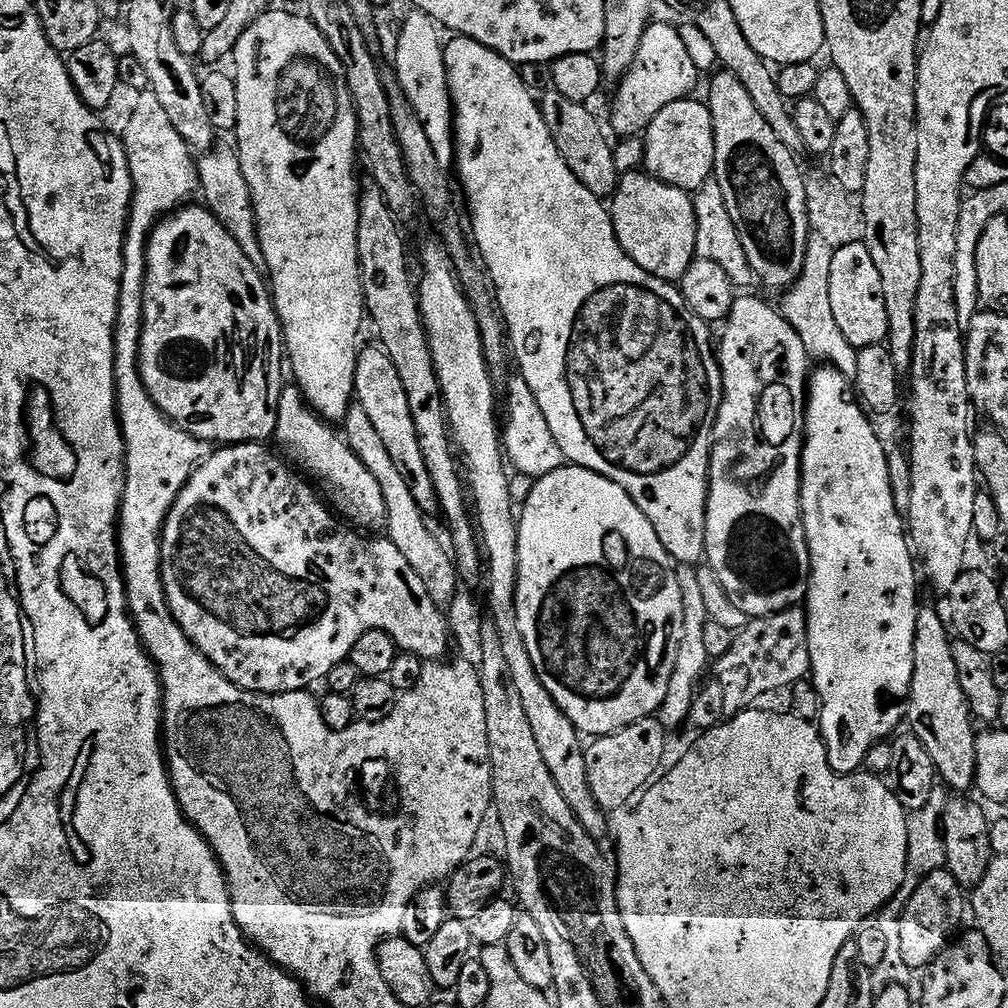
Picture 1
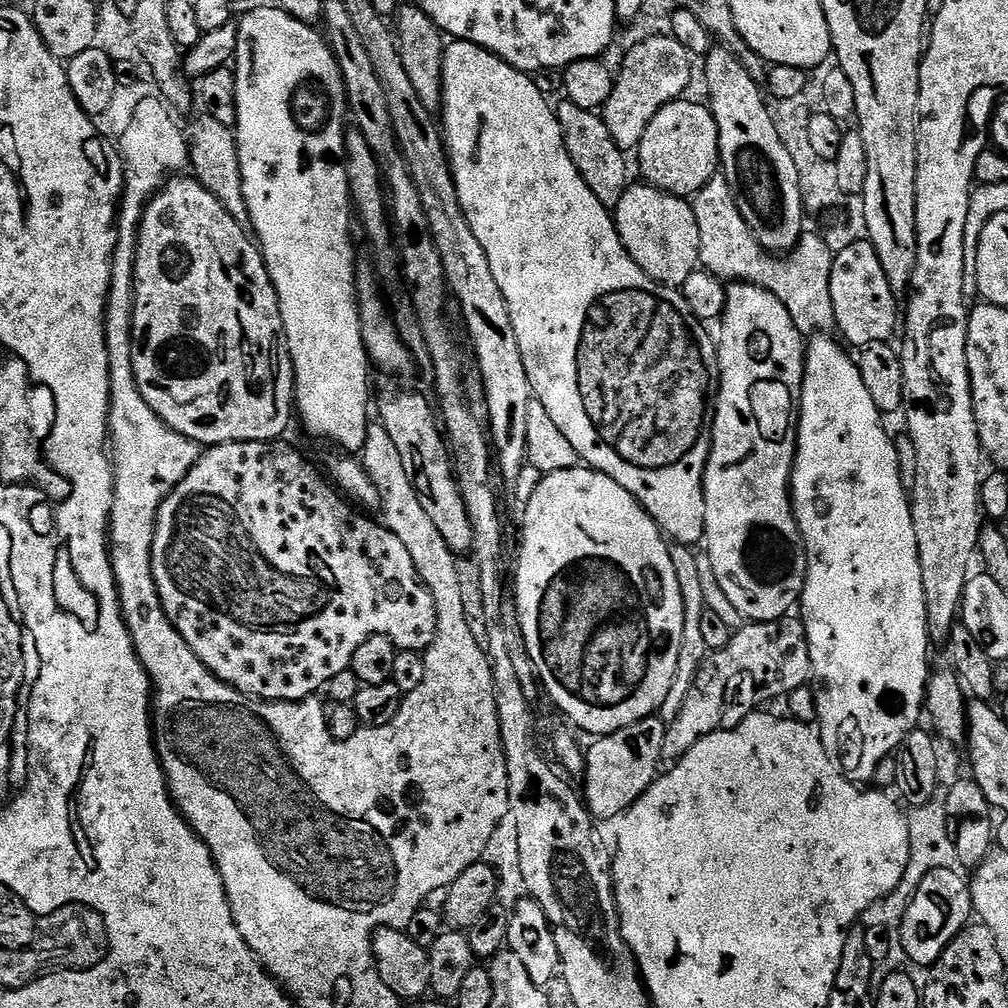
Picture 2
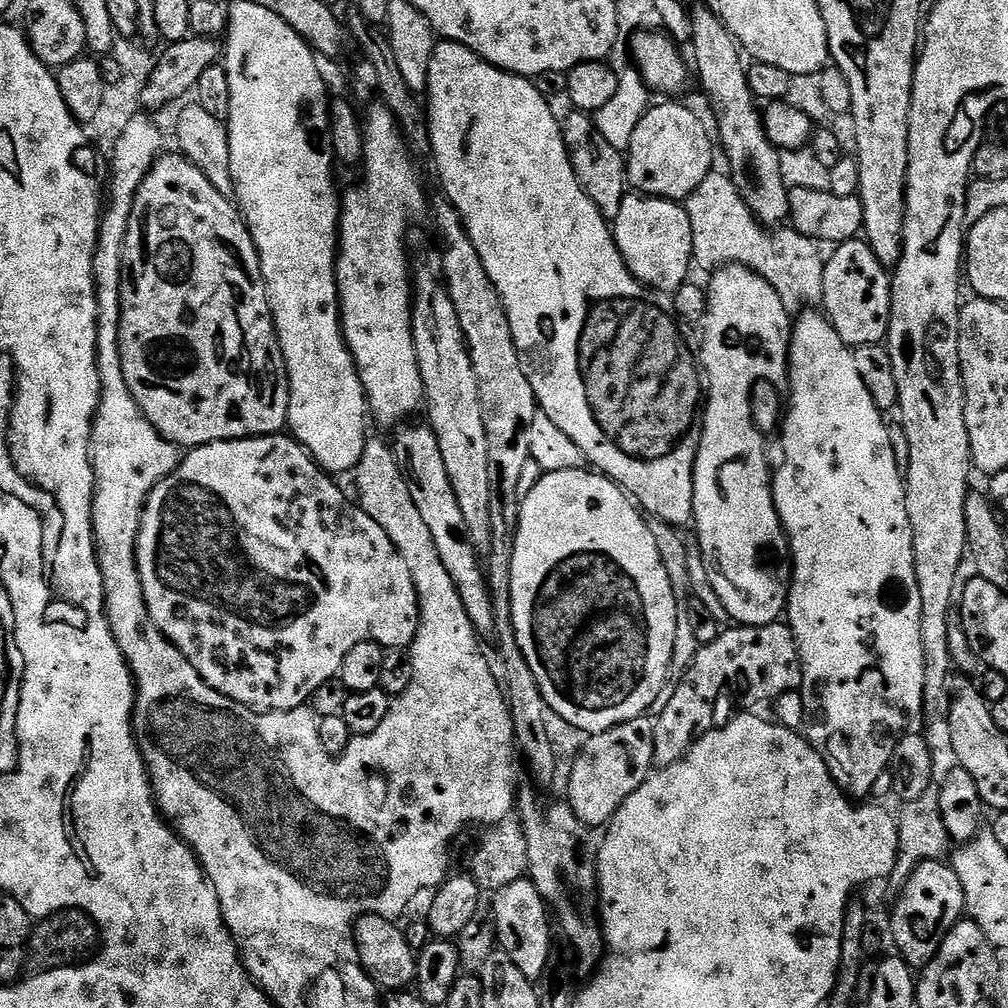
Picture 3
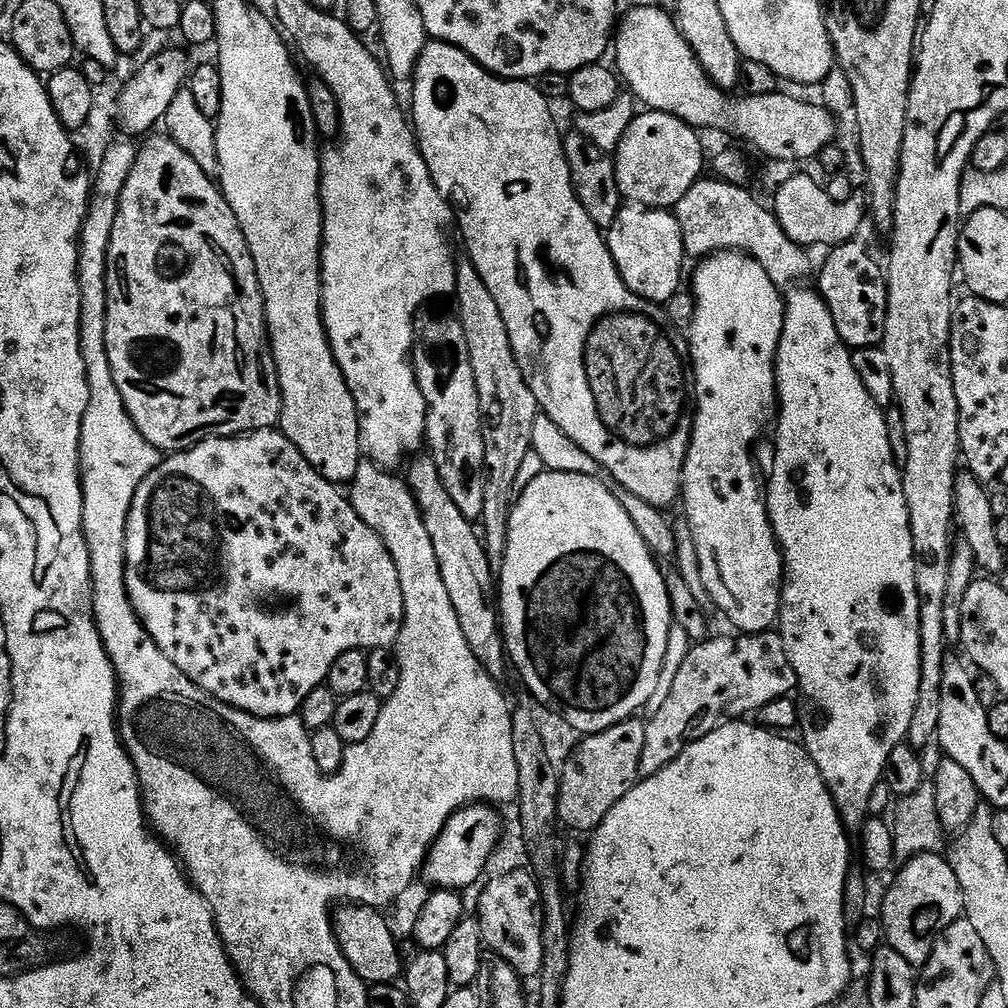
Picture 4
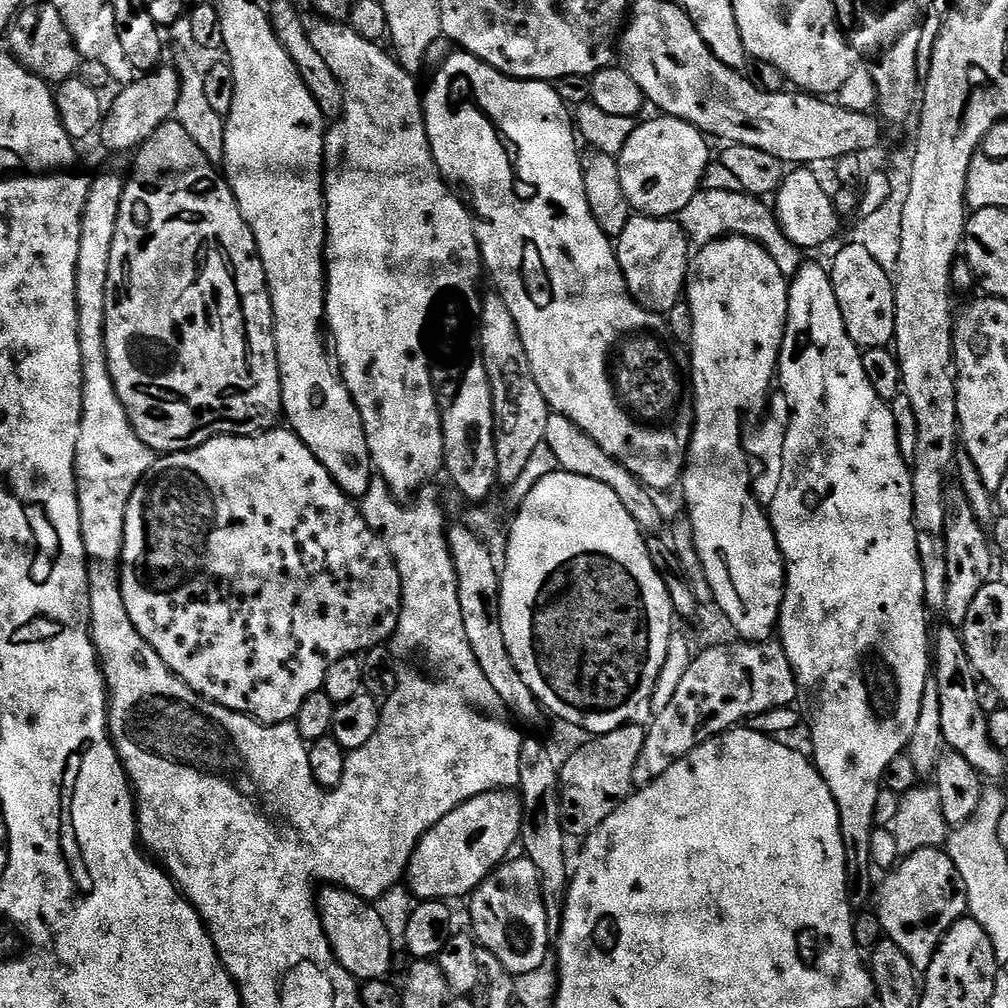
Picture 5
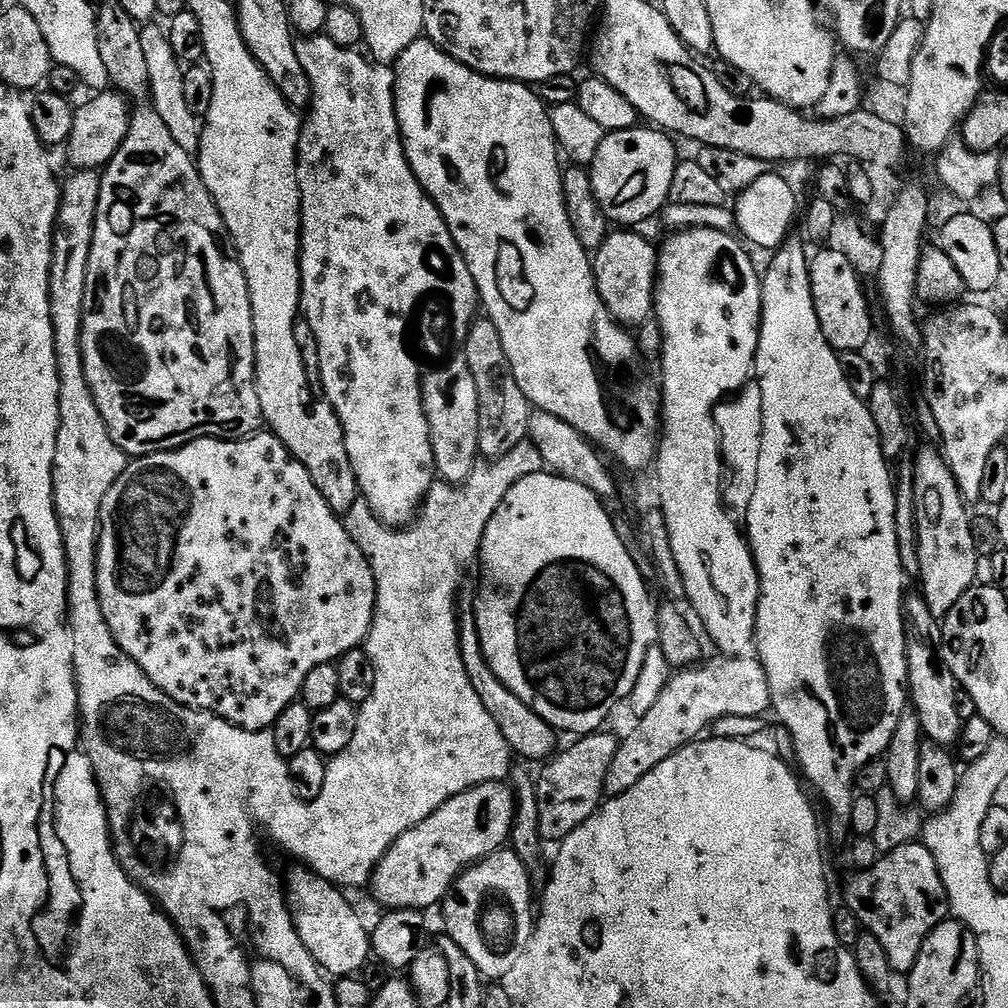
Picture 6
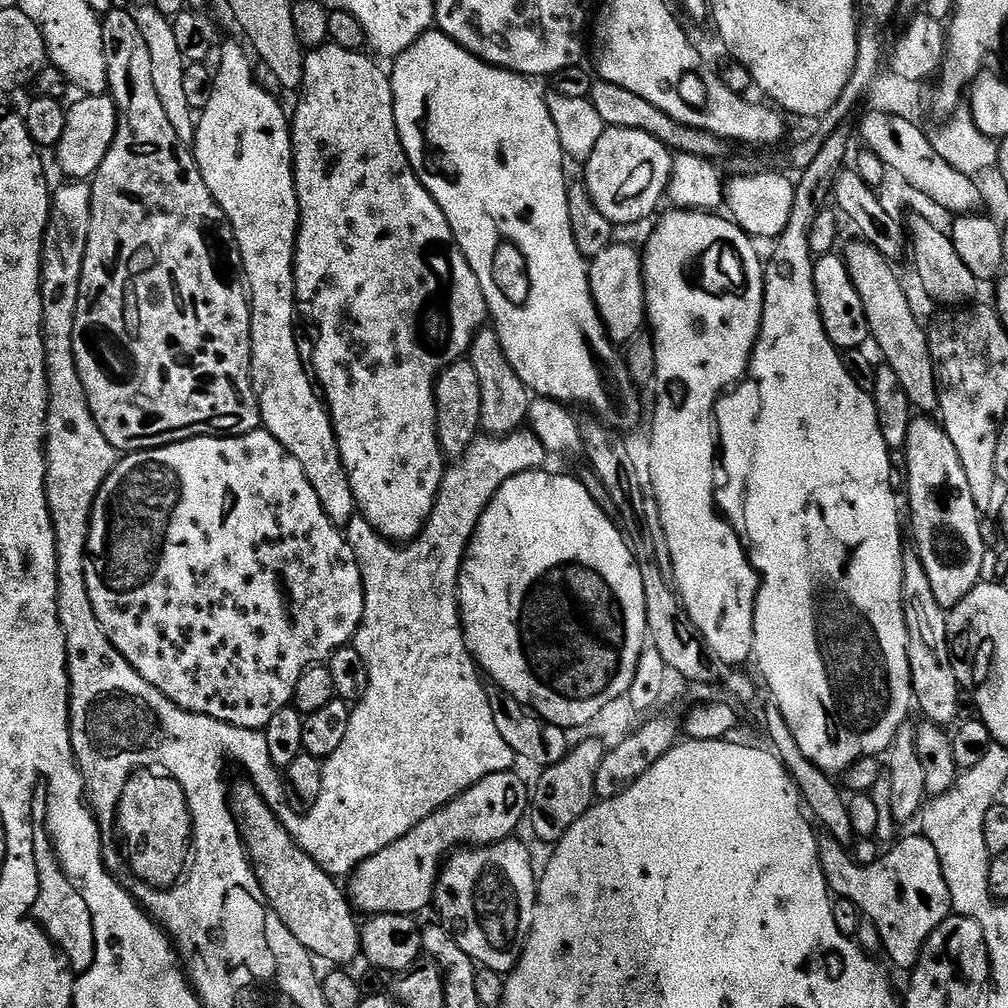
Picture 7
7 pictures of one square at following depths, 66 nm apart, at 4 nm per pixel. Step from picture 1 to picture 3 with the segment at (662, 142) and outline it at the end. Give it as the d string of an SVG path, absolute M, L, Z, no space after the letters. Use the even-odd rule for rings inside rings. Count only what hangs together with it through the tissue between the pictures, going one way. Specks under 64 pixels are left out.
M660 104L657 106L649 107L648 111L645 112L644 117L638 122L638 126L634 130L634 134L630 138L630 144L626 149L626 180L629 185L632 184L637 193L646 195L646 196L661 196L663 200L674 200L677 202L684 202L688 199L688 196L701 186L703 179L713 171L714 164L712 164L712 144L714 148L714 140L708 137L708 132L704 129L704 124L687 108L684 104Z

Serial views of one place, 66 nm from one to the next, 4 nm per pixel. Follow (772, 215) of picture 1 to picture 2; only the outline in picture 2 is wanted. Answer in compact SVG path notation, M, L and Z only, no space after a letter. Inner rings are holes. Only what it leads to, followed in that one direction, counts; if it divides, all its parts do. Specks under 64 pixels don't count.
M716 46L704 64L704 80L708 83L708 96L712 99L710 107L716 120L720 168L732 189L738 209L764 251L771 254L787 254L796 247L806 231L806 211L802 194L799 192L798 169L794 168L788 149L774 130L774 123L764 105L765 95L761 85L760 88L756 85L755 78L740 65L736 55L735 51L727 47Z

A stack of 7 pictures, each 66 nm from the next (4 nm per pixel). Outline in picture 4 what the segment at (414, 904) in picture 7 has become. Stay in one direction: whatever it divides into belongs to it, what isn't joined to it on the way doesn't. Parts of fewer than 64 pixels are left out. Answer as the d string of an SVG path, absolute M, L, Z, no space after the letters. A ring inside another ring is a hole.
M473 804L454 813L446 822L442 834L432 844L422 869L423 879L428 879L436 890L463 890L485 875L489 861L502 839L502 816L495 807Z

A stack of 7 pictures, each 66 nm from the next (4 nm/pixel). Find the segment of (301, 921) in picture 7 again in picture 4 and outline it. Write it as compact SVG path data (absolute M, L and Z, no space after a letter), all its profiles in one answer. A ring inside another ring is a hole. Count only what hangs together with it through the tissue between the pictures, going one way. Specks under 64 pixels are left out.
M351 902L337 907L334 912L336 940L344 951L344 957L364 982L372 986L395 983L404 972L404 961L398 950L396 936L391 926L384 921L384 915L383 911Z

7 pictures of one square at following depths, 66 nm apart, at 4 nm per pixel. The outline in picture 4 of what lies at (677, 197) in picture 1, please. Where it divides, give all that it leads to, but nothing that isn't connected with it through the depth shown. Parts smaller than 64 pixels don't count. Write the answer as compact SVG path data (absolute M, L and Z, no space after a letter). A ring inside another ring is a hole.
M625 203L616 221L606 229L606 239L610 254L631 292L652 304L664 306L676 292L681 291L680 275L686 262L683 230L671 211Z

